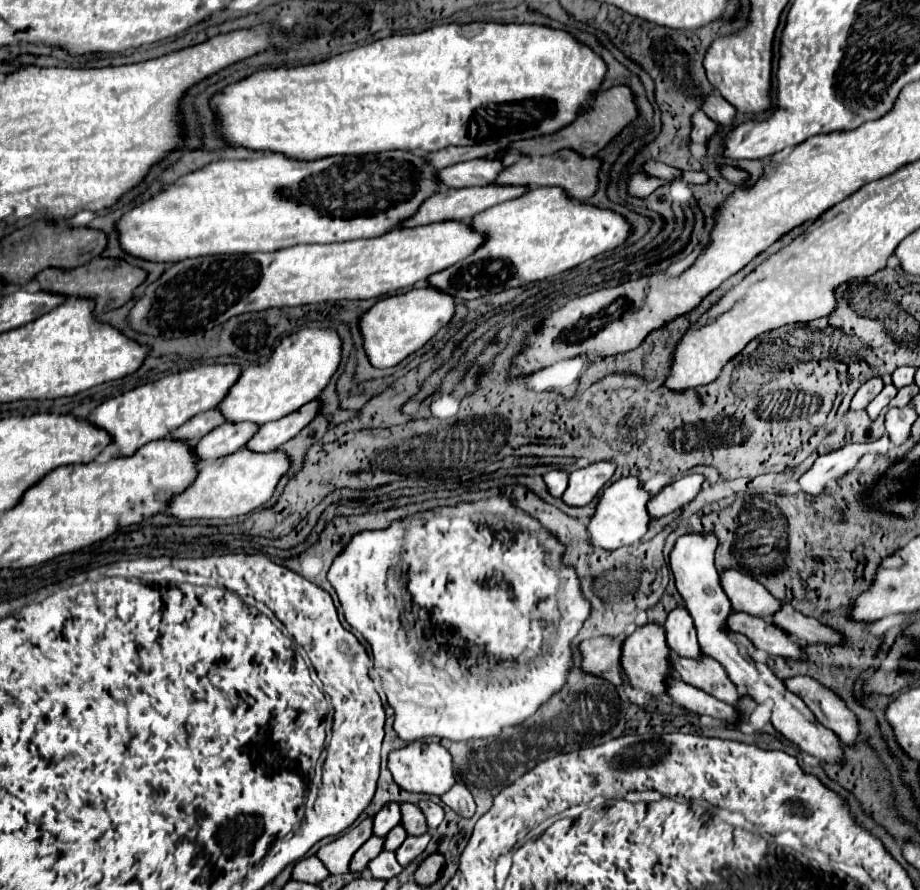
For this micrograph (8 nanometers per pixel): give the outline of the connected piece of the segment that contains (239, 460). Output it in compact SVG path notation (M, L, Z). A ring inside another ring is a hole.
M241 448L235 454L223 456L219 460L207 460L199 464L199 476L195 476L191 488L185 488L171 504L167 504L165 514L177 520L197 520L197 518L237 518L253 512L263 502L267 502L277 486L279 478L289 470L289 460L281 450L269 454L255 454Z

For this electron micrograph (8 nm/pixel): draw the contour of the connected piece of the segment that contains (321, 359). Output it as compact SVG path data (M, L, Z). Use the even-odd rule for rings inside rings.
M303 328L281 340L271 360L263 366L249 366L241 372L231 392L219 402L217 410L231 424L253 422L263 426L267 422L279 420L303 404L315 400L319 392L327 386L341 362L341 340L335 330L327 328Z

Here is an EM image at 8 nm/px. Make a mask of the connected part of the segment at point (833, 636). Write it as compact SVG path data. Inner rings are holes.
M783 602L779 612L771 616L773 624L779 624L793 640L803 644L839 644L843 638L831 628L819 624L815 618L807 618L797 612L791 604Z

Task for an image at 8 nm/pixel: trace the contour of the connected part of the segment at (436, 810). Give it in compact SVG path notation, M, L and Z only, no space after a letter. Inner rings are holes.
M421 800L417 806L423 810L429 830L435 830L435 828L443 822L445 812L443 812L443 808L441 808L439 804L435 804L435 802L431 802L431 800Z

